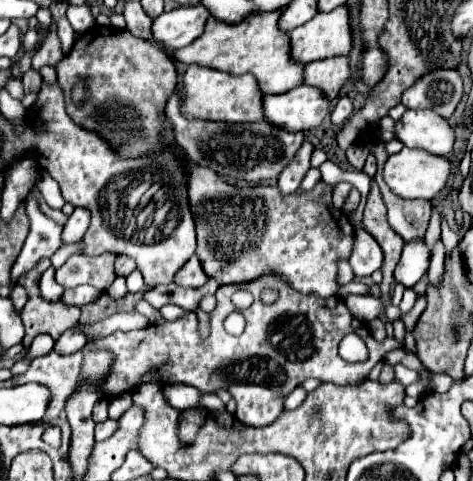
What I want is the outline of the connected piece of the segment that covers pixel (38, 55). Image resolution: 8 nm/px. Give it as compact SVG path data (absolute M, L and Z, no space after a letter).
M53 21L48 29L47 35L43 37L40 48L38 47L32 57L31 67L36 71L39 71L45 65L55 67L64 56L57 35L56 22Z

